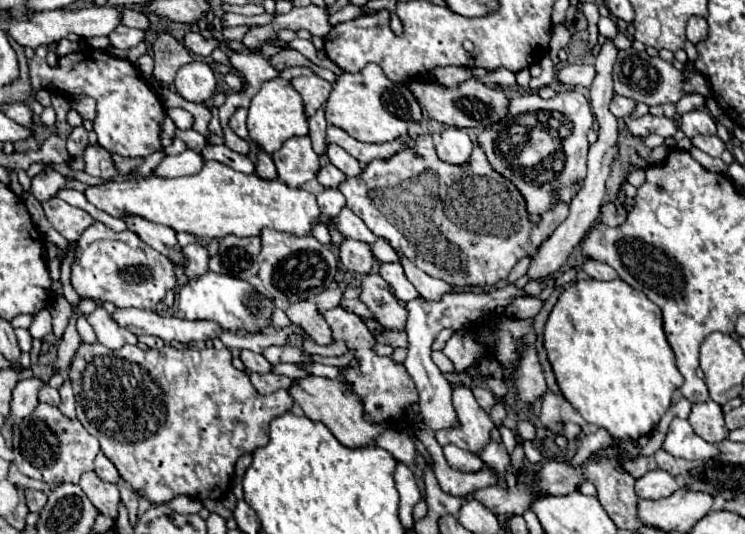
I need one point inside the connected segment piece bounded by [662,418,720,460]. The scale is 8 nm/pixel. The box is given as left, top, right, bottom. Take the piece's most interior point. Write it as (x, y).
(682, 441)

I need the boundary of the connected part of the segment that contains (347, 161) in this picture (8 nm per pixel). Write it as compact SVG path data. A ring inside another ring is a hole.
M328 146L326 154L328 154L330 162L332 162L338 170L342 170L348 178L350 178L350 176L358 176L358 174L362 172L358 160L352 158L350 154L346 154L346 150L342 150L340 146Z

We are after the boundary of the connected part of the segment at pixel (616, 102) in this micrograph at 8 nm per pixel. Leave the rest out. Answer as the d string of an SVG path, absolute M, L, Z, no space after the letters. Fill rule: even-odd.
M614 94L612 102L610 102L610 112L612 112L616 118L626 118L626 116L632 114L634 106L636 106L634 100L630 100L630 98L622 98L622 96Z

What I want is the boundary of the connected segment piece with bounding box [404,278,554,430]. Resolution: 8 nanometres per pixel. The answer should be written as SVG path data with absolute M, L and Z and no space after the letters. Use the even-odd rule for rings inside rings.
M546 280L546 282L528 282L522 290L518 290L514 284L506 284L504 288L490 288L484 294L474 294L474 292L464 292L464 294L446 294L442 296L442 300L438 302L428 302L424 298L418 300L410 300L406 304L408 310L408 322L406 322L406 334L408 334L408 354L404 360L404 366L410 374L410 378L414 380L414 386L418 390L418 404L420 404L420 414L422 414L422 422L426 422L432 430L442 430L448 426L458 426L454 408L452 408L452 388L450 382L446 380L446 376L440 372L440 368L432 362L432 342L438 336L438 332L442 328L454 328L454 330L462 330L462 328L470 328L470 326L480 326L482 322L486 322L496 308L506 308L514 302L514 298L526 294L538 296L542 292L544 286L554 286L554 280Z

